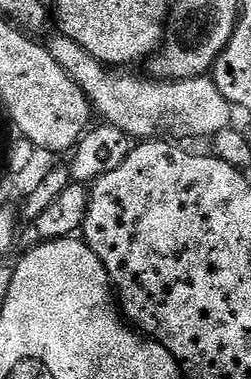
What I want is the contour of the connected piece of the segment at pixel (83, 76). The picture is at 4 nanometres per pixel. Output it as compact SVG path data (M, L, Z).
M56 36L51 40L48 39L47 45L51 56L59 60L59 64L66 70L70 76L80 84L81 90L85 97L88 98L90 106L98 115L101 114L106 123L114 125L115 128L121 129L128 134L133 140L157 140L162 136L168 136L173 140L185 140L181 138L205 138L212 139L213 135L230 129L234 125L233 114L235 108L219 92L219 88L213 83L212 77L202 76L200 78L178 78L176 80L154 80L152 77L136 78L129 72L118 72L110 68L105 63L95 60L87 48L75 44L75 40L64 36Z

